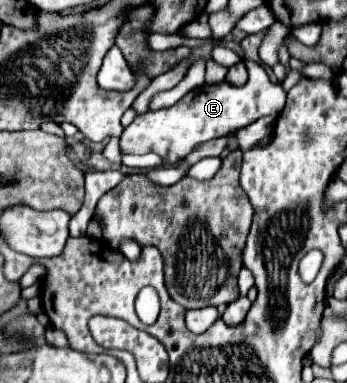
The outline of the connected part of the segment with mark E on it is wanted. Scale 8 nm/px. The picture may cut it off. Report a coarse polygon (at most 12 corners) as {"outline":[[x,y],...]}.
{"outline":[[249,61],[241,87],[203,85],[137,115],[121,153],[175,165],[195,145],[279,115],[285,91]]}

